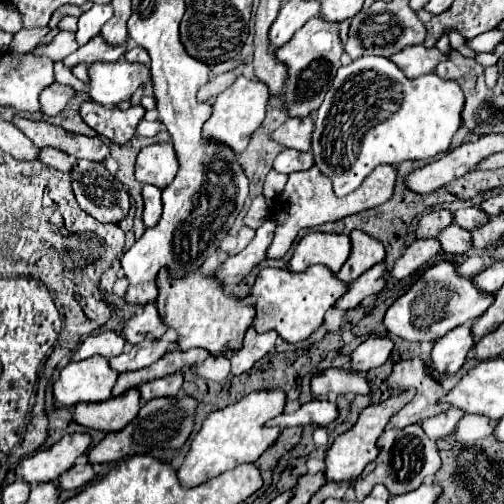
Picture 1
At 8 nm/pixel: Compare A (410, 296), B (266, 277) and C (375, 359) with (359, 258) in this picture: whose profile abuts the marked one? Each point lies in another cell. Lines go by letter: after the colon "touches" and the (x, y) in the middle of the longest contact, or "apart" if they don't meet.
A: apart
B: touches (339, 279)
C: apart

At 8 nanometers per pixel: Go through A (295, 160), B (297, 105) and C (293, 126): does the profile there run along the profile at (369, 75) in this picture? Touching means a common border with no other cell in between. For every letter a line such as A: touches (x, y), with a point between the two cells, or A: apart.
A: touches (311, 157)
B: touches (329, 89)
C: touches (311, 134)

